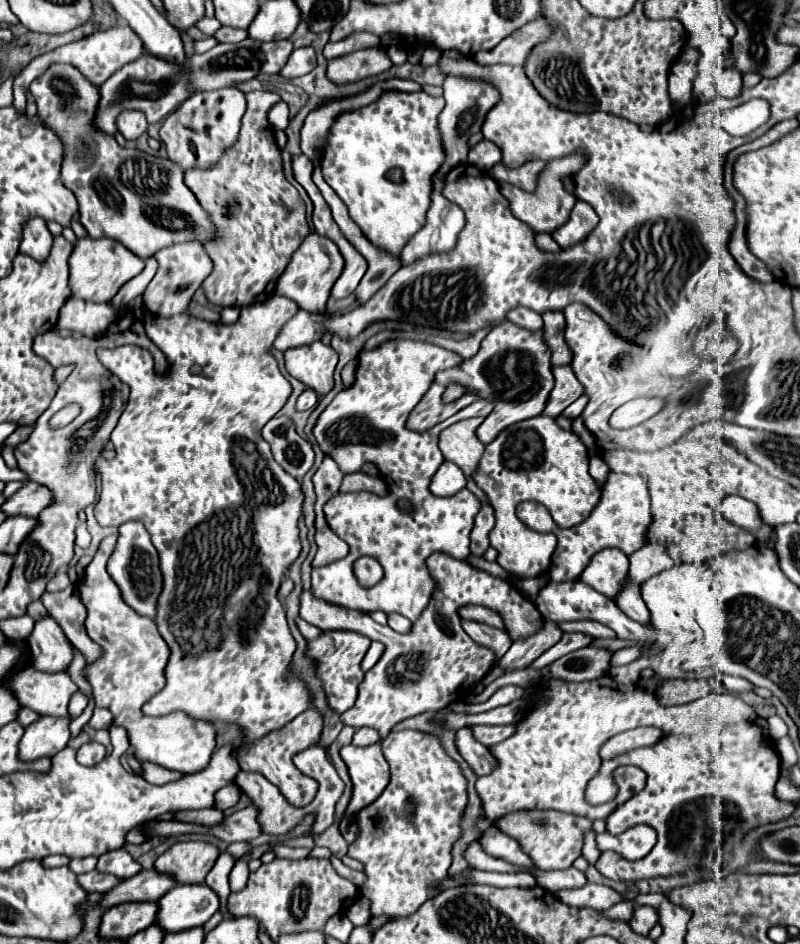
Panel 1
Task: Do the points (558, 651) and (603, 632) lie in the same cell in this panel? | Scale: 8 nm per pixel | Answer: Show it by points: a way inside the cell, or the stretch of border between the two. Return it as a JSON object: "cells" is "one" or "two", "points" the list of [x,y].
{"cells":"two","points":[[564,632],[579,632],[596,638]]}

